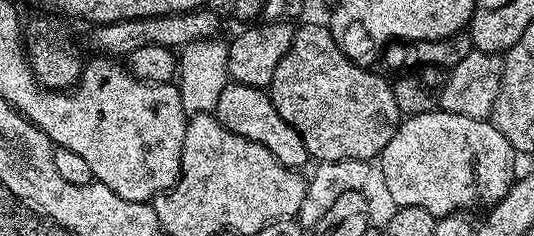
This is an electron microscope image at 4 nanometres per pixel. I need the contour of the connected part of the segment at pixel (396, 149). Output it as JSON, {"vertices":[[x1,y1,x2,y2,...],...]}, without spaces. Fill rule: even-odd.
{"vertices":[[436,111,407,117,400,120,399,129,385,143,383,152,377,158,377,173,383,176,383,185,391,196,392,206,425,207,436,219,447,217,451,213,471,211,474,205,490,207,495,205,511,189,516,180,515,148,497,131,497,127,490,120,469,119,465,115,453,115]]}

